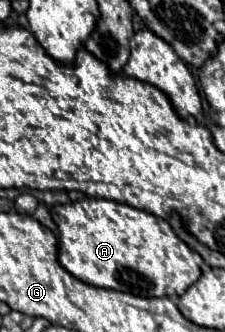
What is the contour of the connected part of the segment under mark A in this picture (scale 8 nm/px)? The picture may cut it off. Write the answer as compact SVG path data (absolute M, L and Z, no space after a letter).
M81 199L71 205L53 207L51 215L59 229L59 261L83 283L139 297L171 297L177 301L201 277L201 267L205 263L203 257L175 235L169 221L159 219L149 211L111 199Z

